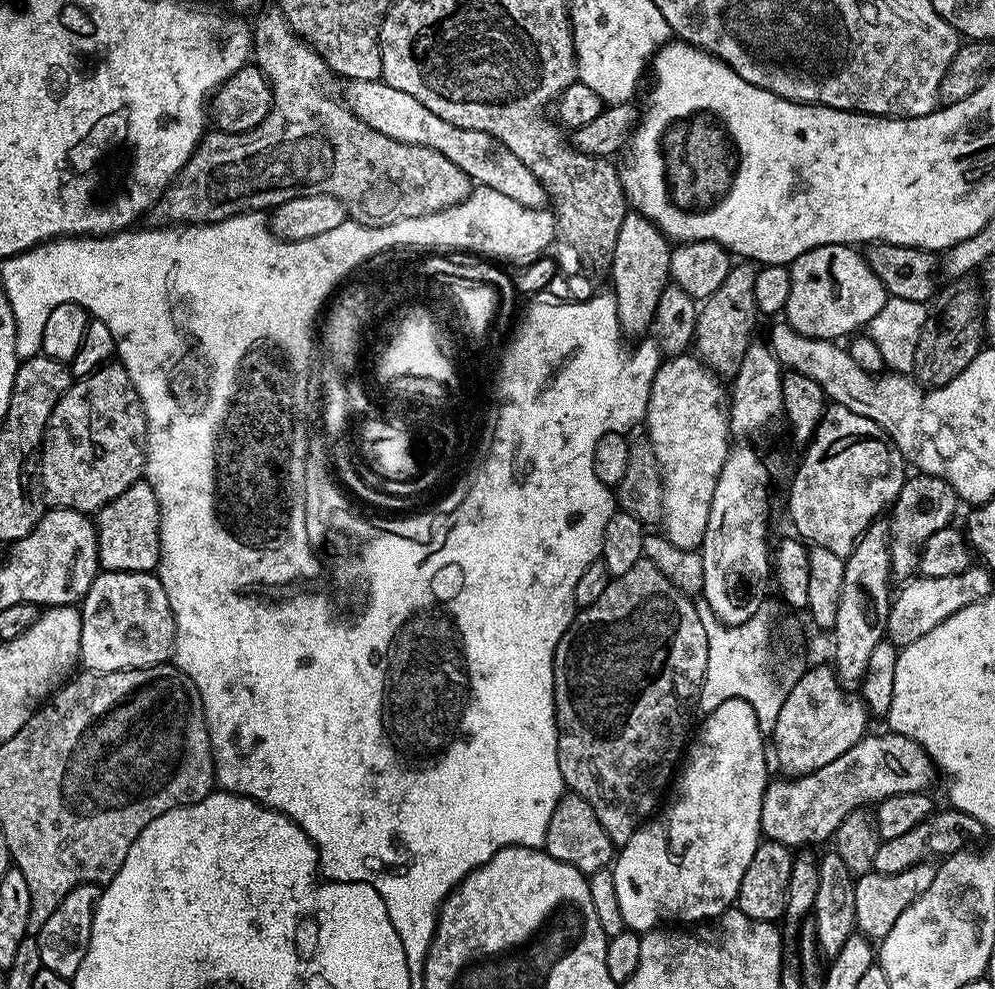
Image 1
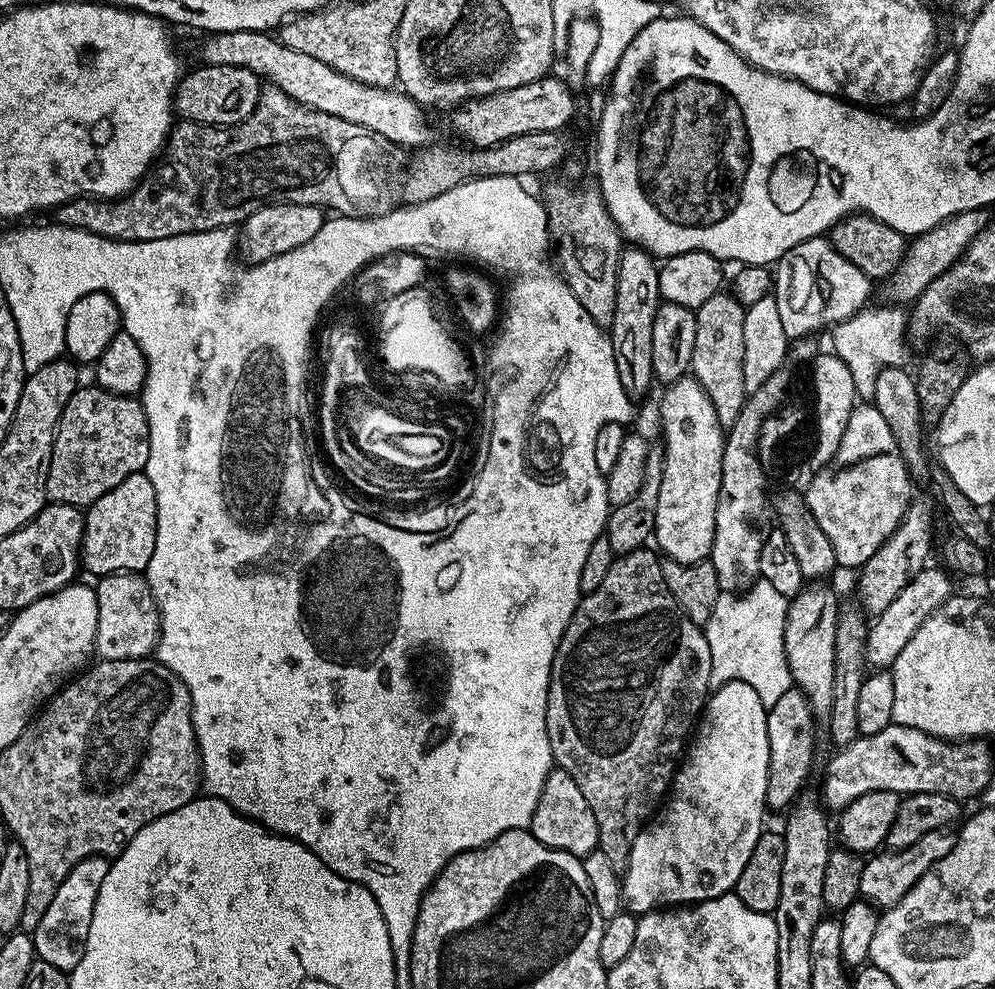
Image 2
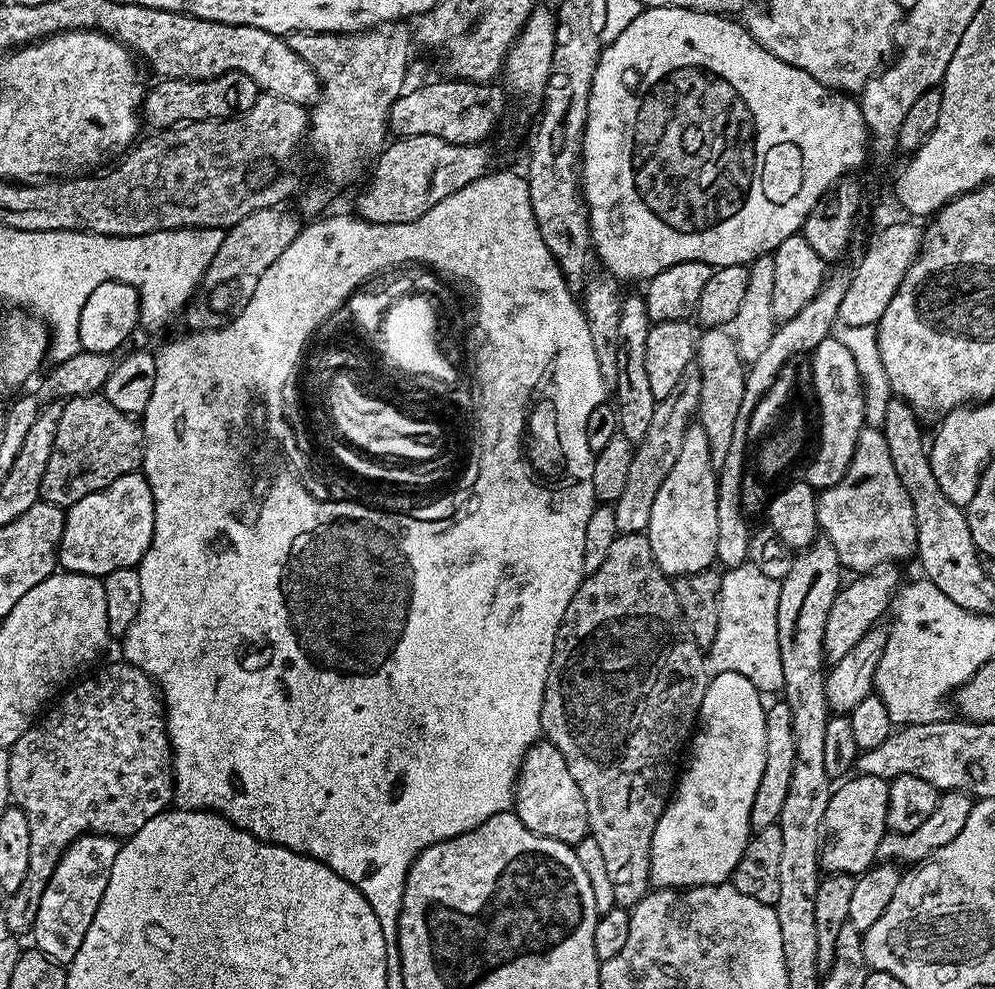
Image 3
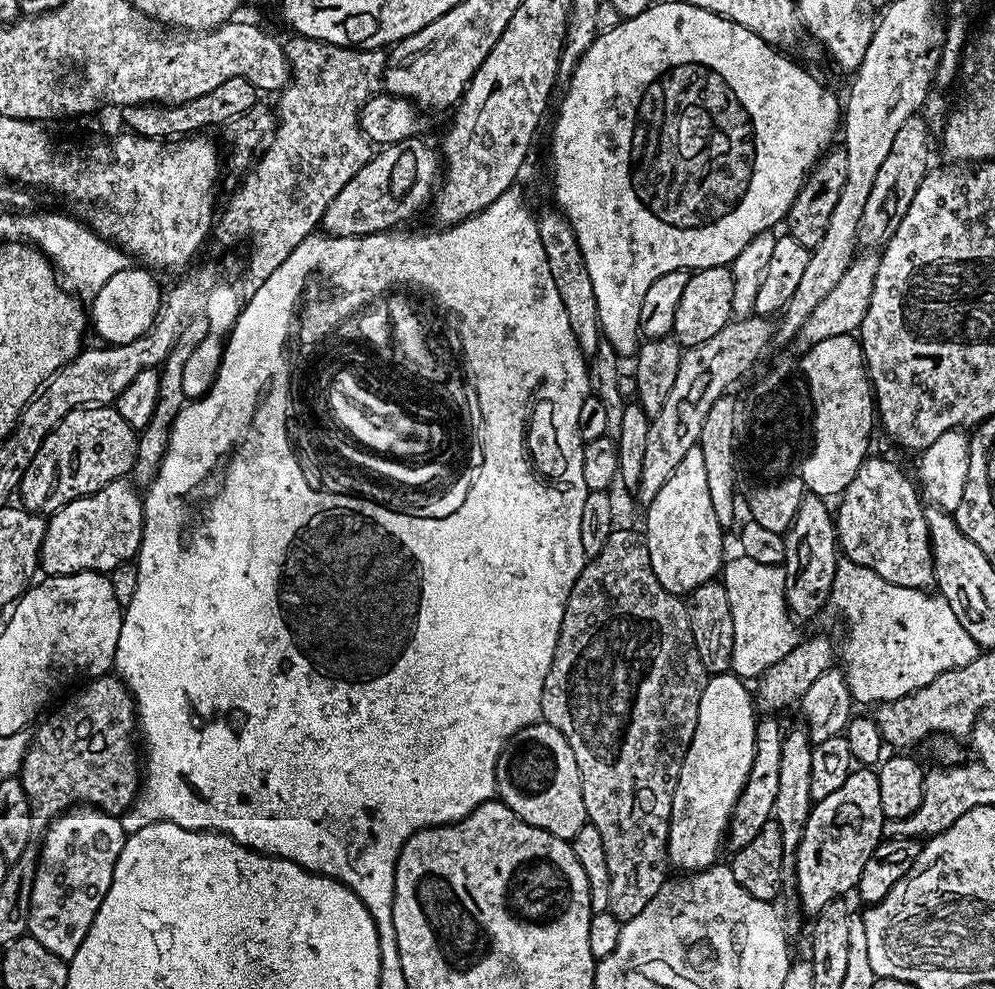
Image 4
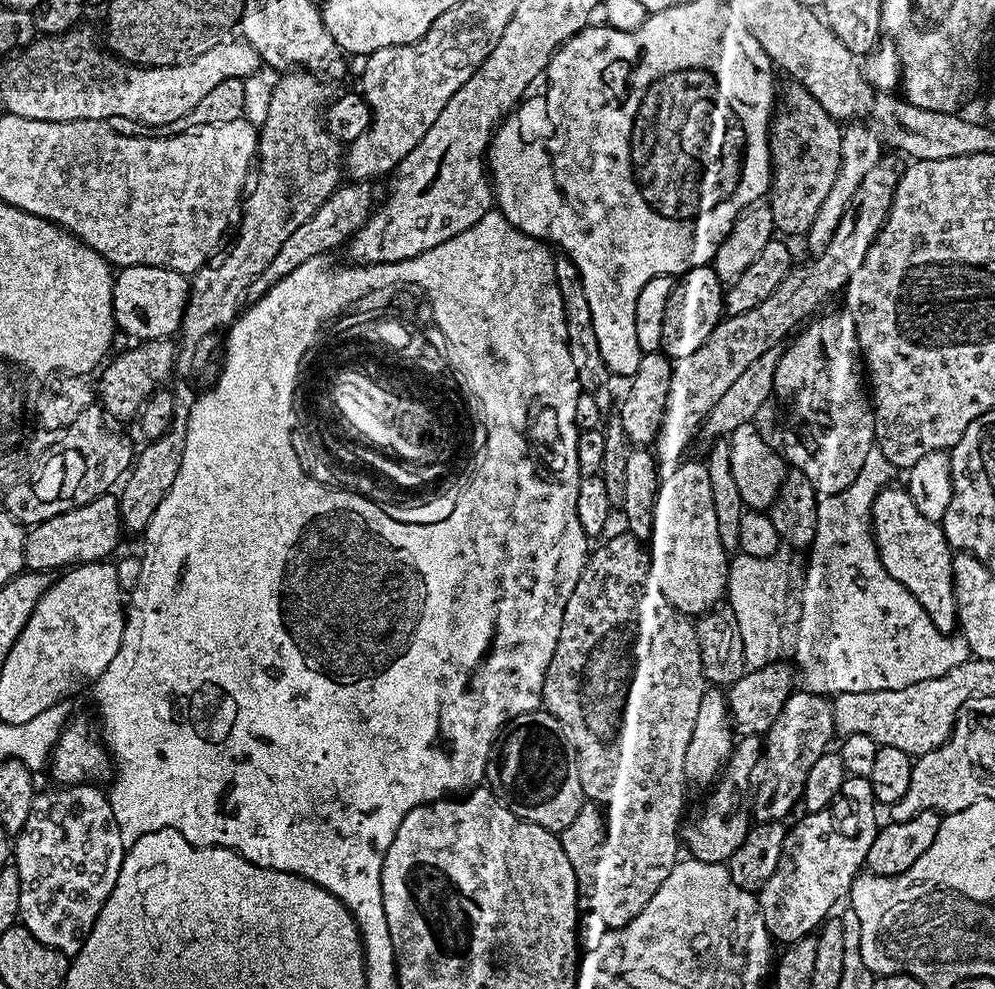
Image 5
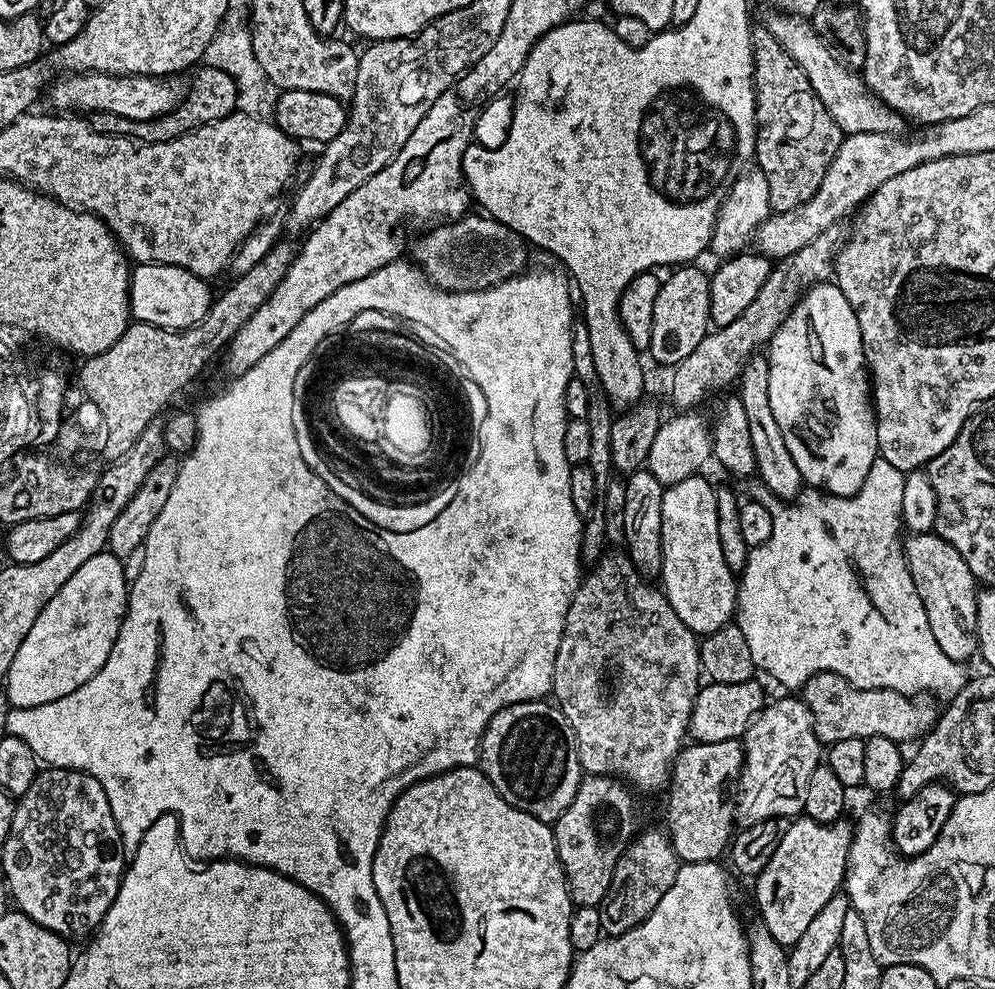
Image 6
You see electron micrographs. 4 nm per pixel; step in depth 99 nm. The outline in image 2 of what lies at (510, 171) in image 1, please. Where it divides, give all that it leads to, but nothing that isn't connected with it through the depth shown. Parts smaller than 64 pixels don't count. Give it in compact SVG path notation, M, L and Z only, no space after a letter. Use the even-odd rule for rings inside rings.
M217 32L205 40L208 41L204 44L204 64L233 64L249 68L255 76L277 84L286 95L307 108L317 108L322 114L334 114L334 118L366 126L366 130L382 134L405 149L419 150L433 143L432 128L428 125L429 113L403 90L360 84L354 78L326 66L326 62L310 58L310 54L290 50L268 32Z

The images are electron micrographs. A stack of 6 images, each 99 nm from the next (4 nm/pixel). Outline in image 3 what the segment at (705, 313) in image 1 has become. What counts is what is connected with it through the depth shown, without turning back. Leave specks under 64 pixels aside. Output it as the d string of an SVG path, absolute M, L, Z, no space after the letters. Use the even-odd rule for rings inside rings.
M727 327L704 328L699 333L696 345L695 363L700 366L700 401L696 407L695 419L706 430L710 442L710 458L717 470L726 462L730 442L734 435L734 421L738 419L738 409L742 407L742 394L746 394L745 361L740 359L738 346Z

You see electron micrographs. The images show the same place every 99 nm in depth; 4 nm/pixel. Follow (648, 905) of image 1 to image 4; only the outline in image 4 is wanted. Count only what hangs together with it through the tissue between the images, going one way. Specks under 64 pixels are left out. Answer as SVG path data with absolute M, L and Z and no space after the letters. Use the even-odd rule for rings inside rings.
M727 671L709 675L708 684L702 690L702 702L698 702L698 726L694 726L694 738L690 738L688 748L684 751L668 823L668 862L673 869L681 868L681 873L700 872L721 859L720 844L722 848L732 811L746 786L756 753L758 709L748 688L749 685L739 676Z

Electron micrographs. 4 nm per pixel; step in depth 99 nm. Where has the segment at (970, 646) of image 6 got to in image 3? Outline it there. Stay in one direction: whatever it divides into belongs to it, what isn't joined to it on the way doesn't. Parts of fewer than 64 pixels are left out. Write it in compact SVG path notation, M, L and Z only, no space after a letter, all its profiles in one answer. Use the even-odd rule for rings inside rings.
M864 427L860 431L860 437L856 443L856 449L852 455L850 466L846 470L846 474L838 483L829 488L823 489L816 498L816 513L818 514L818 522L820 523L820 532L823 539L829 540L834 546L834 550L838 550L838 558L840 559L841 569L852 571L852 574L863 574L866 572L875 572L881 566L892 566L897 562L895 560L908 560L916 556L916 519L914 518L914 506L910 502L910 494L906 494L906 486L902 486L902 482L898 479L898 473L894 471L894 462L890 458L890 449L886 446L886 438L883 431L879 428Z

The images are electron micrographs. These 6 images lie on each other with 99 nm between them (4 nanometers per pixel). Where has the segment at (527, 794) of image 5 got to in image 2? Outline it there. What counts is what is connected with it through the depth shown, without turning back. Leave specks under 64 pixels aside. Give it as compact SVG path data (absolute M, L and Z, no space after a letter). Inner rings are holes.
M553 767L544 778L542 794L538 797L534 818L530 821L530 831L535 840L554 850L562 850L567 856L589 856L591 852L597 851L600 842L598 822L590 806L586 806L582 790L578 790L574 778L570 778L566 770L557 767Z

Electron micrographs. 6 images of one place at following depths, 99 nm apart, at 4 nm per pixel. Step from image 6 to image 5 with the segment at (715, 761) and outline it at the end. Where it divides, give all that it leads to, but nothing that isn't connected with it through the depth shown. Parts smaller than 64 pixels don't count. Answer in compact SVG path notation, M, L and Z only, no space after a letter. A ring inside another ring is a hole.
M740 736L732 745L728 763L718 779L711 785L708 797L700 808L696 820L683 825L682 840L690 851L691 859L727 865L728 859L742 846L750 827L750 789L762 764L764 740L758 736Z

